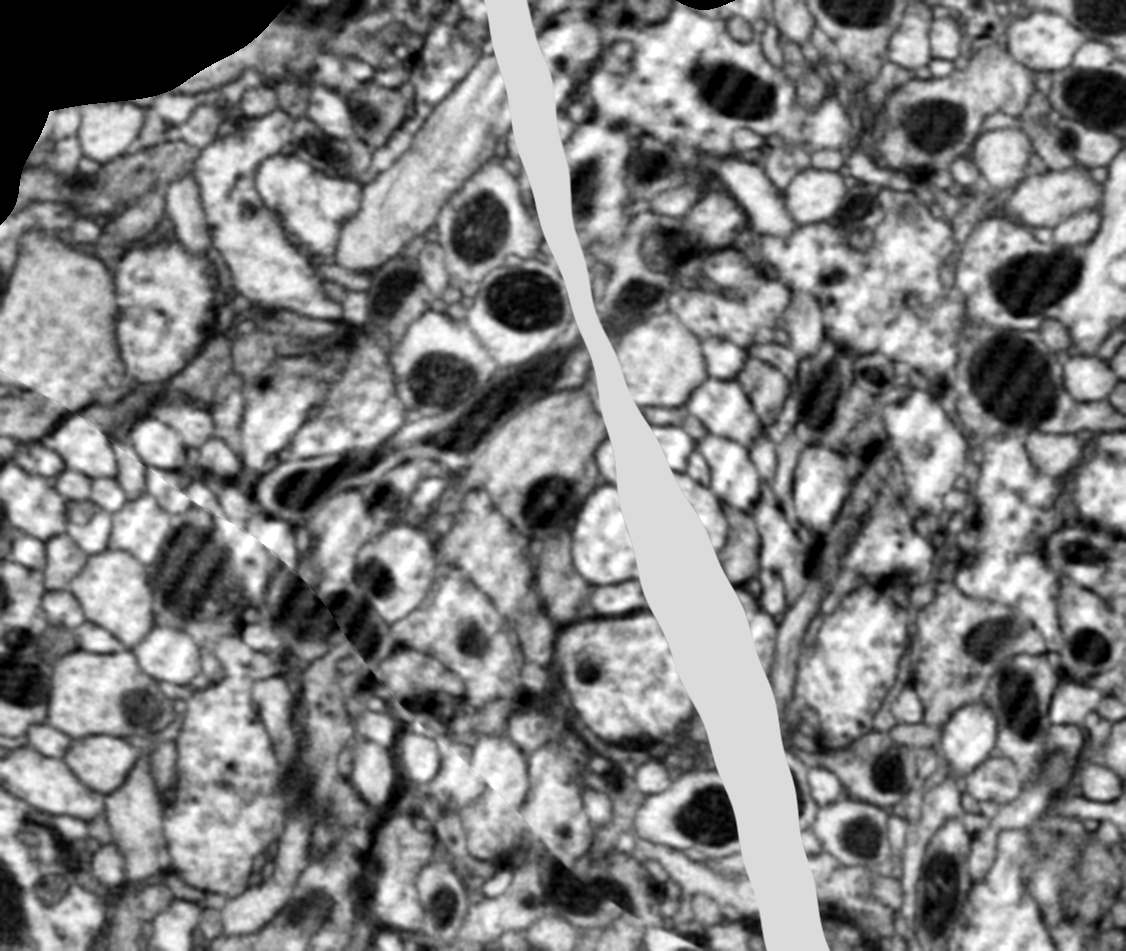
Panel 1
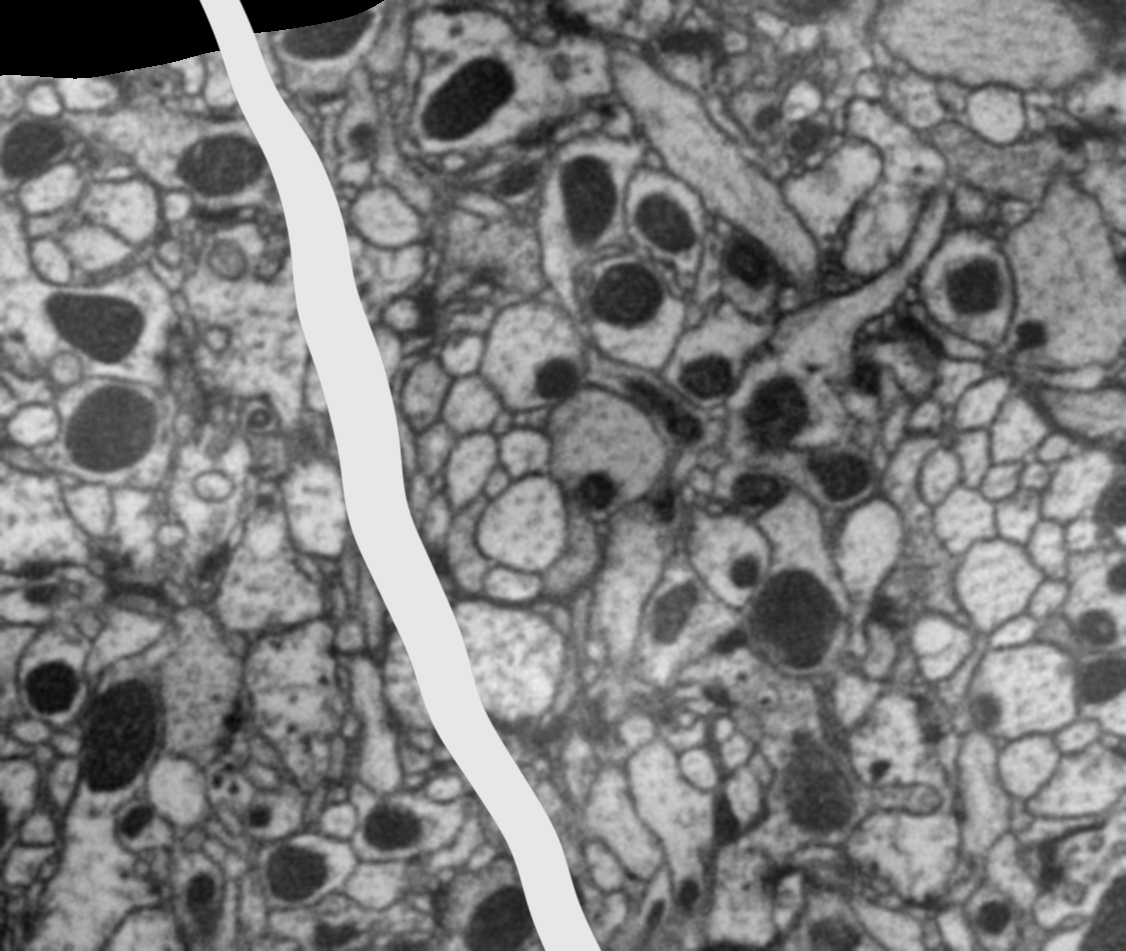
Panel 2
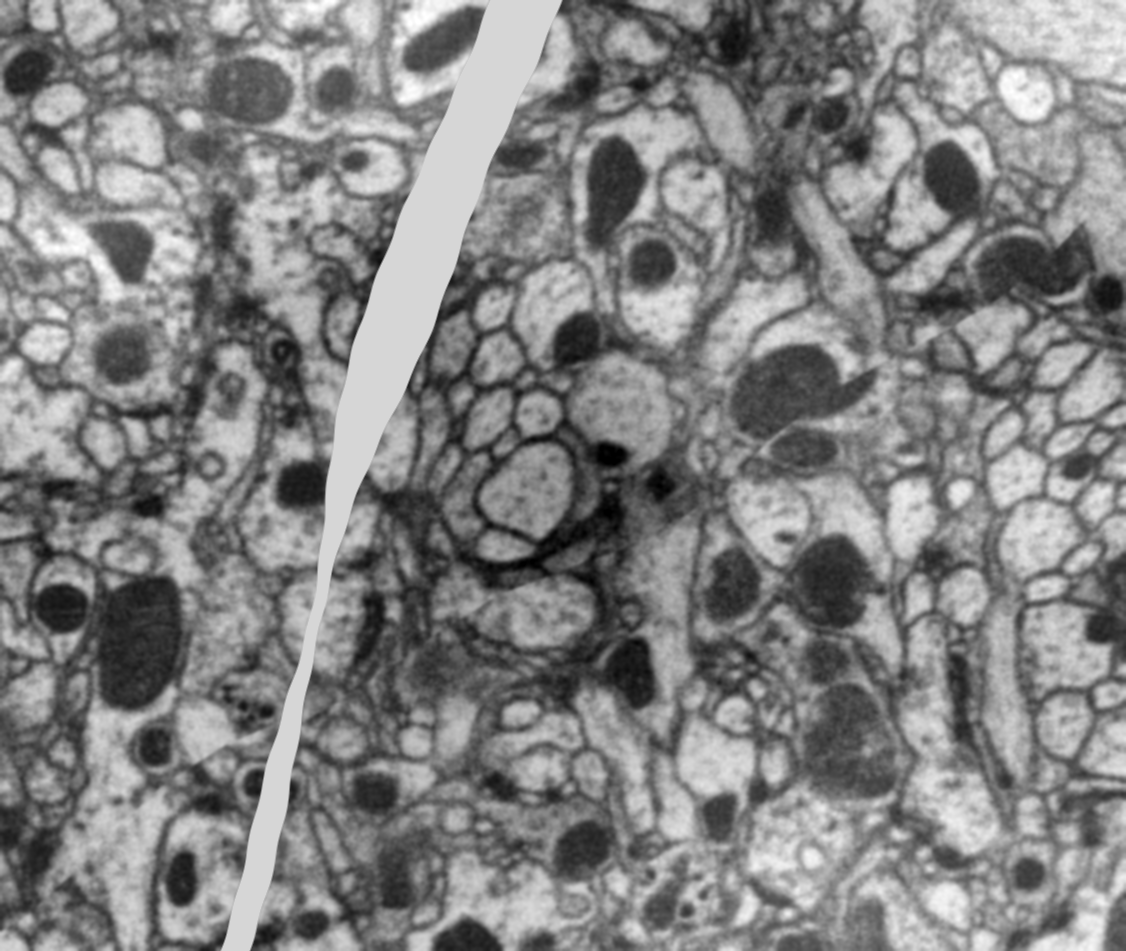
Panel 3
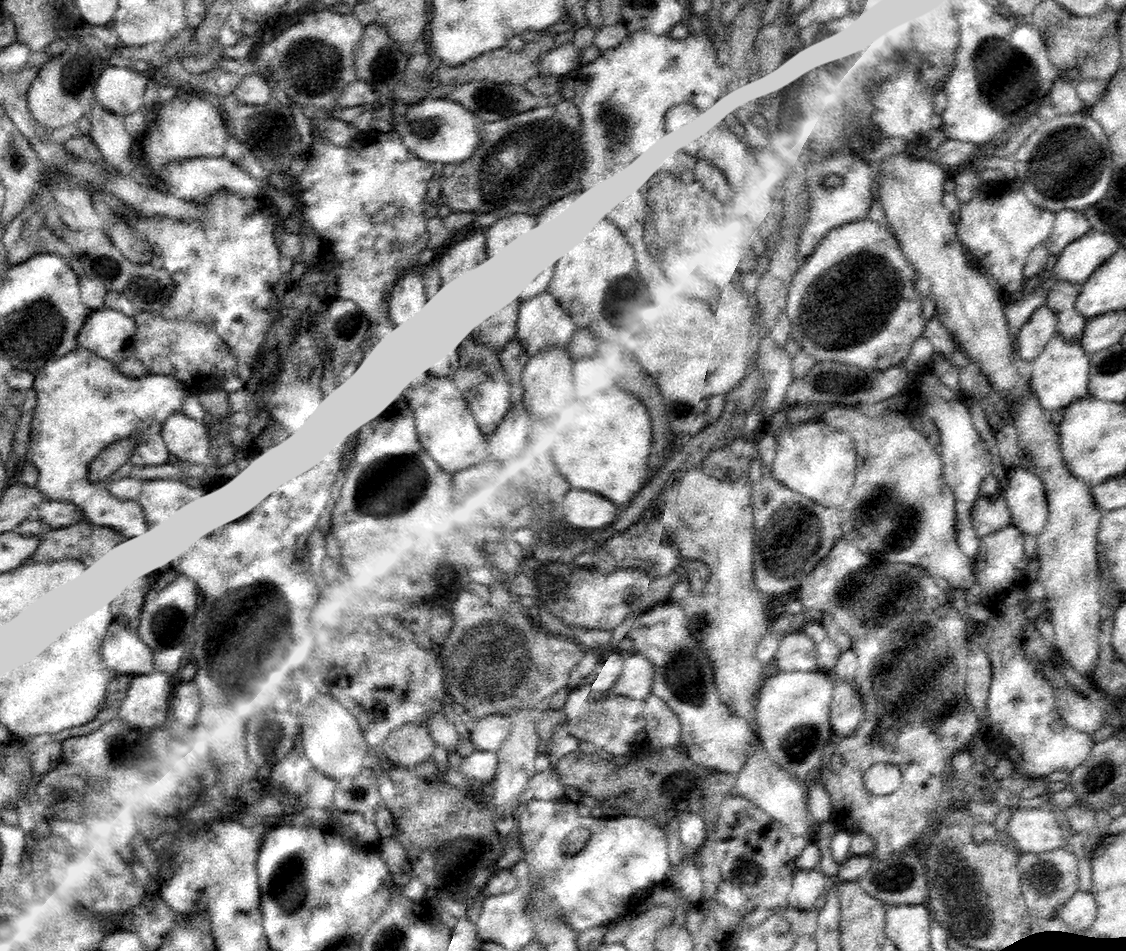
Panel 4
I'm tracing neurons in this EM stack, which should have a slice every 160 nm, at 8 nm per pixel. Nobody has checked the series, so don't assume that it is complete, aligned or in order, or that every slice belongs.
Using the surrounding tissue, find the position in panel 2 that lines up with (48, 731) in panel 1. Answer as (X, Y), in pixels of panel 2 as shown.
(1070, 730)

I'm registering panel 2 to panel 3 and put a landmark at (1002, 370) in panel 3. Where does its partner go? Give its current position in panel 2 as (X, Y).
(933, 403)

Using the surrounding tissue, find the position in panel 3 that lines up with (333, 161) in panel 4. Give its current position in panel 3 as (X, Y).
(272, 192)

